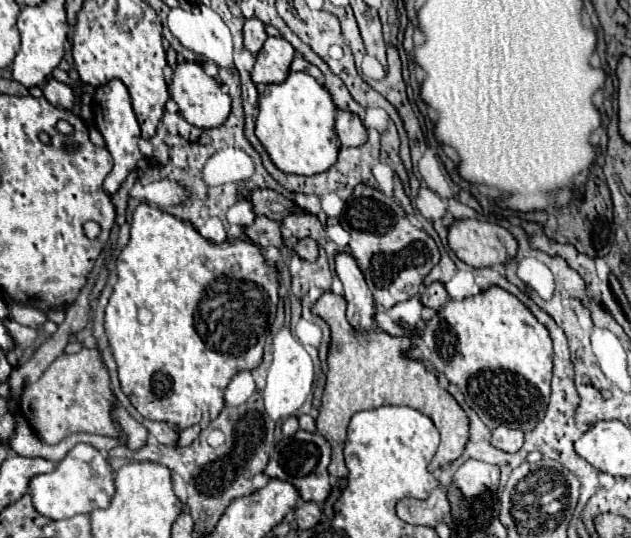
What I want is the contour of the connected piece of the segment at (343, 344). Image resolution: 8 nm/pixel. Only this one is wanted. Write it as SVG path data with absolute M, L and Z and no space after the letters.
M330 291L322 293L322 297L314 303L312 313L324 319L330 327L330 347L328 347L328 373L326 387L322 393L322 407L316 419L316 429L320 435L328 439L332 445L332 461L328 473L332 477L346 477L346 465L342 457L342 447L346 441L348 421L358 411L378 409L382 405L404 405L420 411L430 417L440 433L440 447L428 465L432 473L444 465L456 461L468 439L468 417L460 409L460 405L452 399L450 393L438 387L436 375L432 375L424 363L410 361L404 357L404 351L410 347L410 339L390 337L384 331L360 333L354 331L346 321L346 301Z

